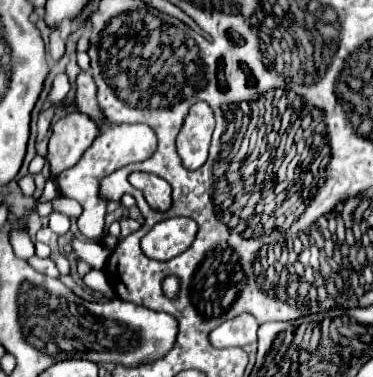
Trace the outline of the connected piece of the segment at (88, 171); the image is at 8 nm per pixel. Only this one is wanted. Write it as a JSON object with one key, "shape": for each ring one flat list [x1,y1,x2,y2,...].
{"shape":[[126,124,126,126,110,126,104,128,100,134,100,144,92,144,84,156,78,160,76,166,64,170,58,174,58,186,60,186,60,194,74,198,82,204,84,212,78,218,78,228,80,232,90,238,90,240,102,240,104,234,106,204,108,200,104,200,100,196,100,180,108,174,112,174,114,170,128,166,128,164,136,164,136,162,144,162,146,158,150,158,156,150,156,136,152,130,148,130,146,124]]}

